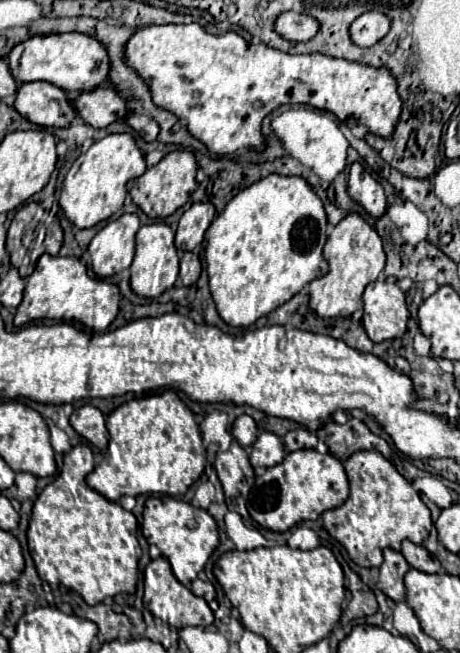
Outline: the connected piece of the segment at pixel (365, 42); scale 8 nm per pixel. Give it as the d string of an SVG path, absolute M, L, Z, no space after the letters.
M369 11L357 17L357 21L353 21L349 33L359 47L371 47L379 43L389 33L389 29L391 29L391 19L385 13Z

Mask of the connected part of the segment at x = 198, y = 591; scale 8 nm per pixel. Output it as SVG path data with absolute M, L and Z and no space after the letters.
M197 579L193 581L191 585L191 591L200 597L203 597L207 602L210 602L216 598L215 587L208 581Z

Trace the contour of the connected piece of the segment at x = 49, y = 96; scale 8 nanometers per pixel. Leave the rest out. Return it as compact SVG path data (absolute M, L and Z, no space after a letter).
M47 81L21 83L15 93L13 109L27 121L43 127L67 127L75 115L65 91Z

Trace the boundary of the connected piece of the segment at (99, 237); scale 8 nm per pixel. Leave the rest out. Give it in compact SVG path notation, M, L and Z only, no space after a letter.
M123 213L109 221L89 243L91 267L97 277L105 279L127 269L135 257L135 235L139 231L139 215Z

